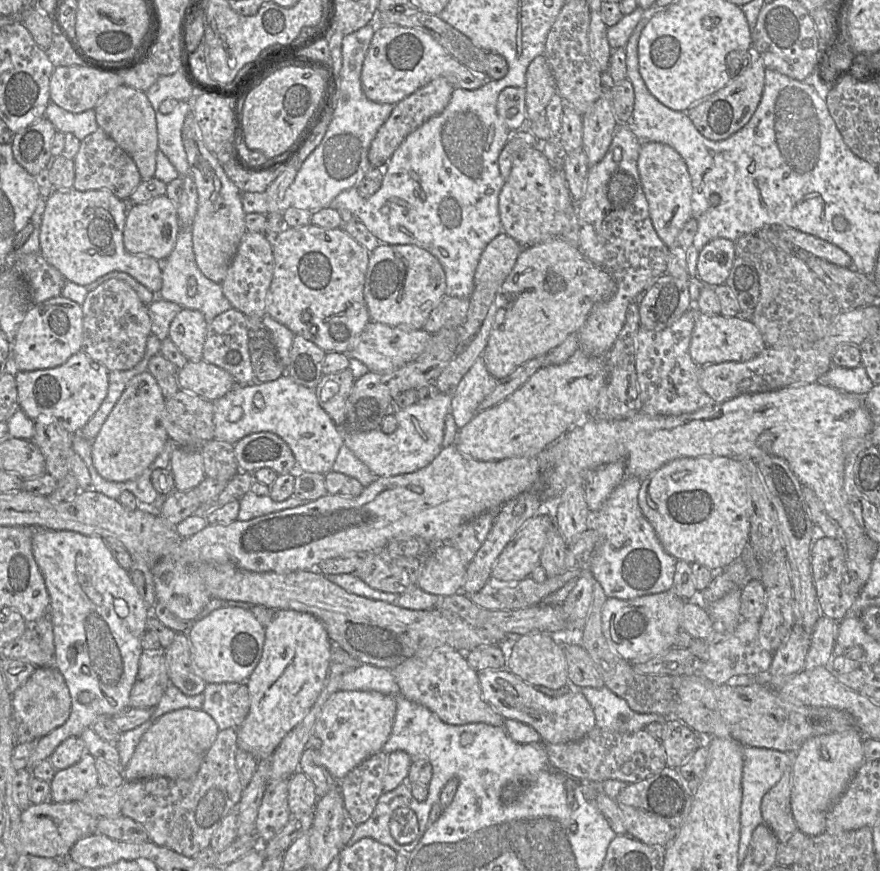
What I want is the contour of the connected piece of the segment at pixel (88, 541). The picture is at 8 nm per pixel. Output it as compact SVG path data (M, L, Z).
M35 530L32 536L32 553L50 598L48 614L54 634L54 667L65 679L72 707L68 720L62 726L36 740L36 748L29 759L28 769L49 759L66 739L71 736L79 737L85 729L91 728L98 716L114 717L130 708L130 692L143 653L141 638L146 631L147 618L151 615L151 608L145 604L133 584L129 571L118 564L103 538L69 530Z

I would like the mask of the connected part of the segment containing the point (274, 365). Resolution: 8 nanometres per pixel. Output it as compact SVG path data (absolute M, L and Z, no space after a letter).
M247 316L248 347L255 381L270 382L286 372L260 317Z

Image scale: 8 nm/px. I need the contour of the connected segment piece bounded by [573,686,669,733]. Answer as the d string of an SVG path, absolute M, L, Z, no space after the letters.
M605 686L575 688L573 691L580 691L588 700L595 714L595 728L600 730L633 733L650 723L665 723L669 719L660 714L634 712L623 698Z

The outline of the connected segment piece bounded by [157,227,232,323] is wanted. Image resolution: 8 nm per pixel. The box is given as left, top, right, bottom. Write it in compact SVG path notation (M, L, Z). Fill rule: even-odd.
M181 227L173 250L162 262L162 287L157 297L175 302L183 308L200 311L208 323L232 308L223 294L221 284L208 279L198 268L193 252L191 227Z

